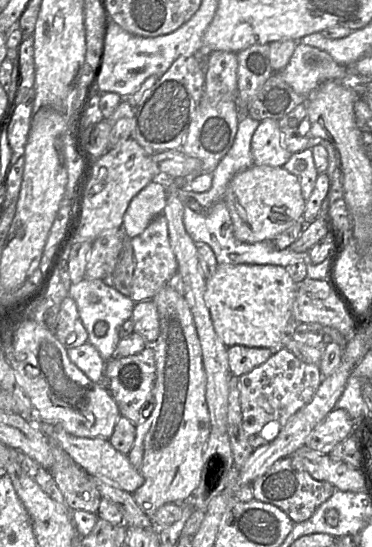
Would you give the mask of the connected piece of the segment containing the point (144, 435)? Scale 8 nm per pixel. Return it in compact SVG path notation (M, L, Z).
M168 285L152 301L160 323L159 336L151 345L156 362L153 409L143 423L136 425L134 444L127 455L144 478L133 498L151 520L164 504L191 502L200 482L203 452L211 432L201 344L189 305L183 295Z

